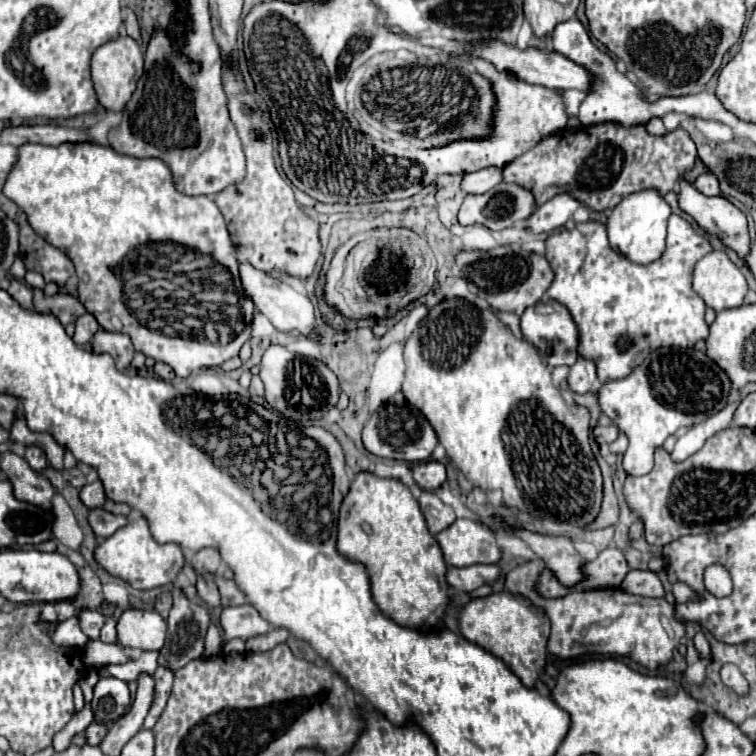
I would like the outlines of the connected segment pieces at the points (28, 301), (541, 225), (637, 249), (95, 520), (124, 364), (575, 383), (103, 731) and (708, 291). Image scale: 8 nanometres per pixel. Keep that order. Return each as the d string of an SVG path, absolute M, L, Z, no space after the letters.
M12 280L8 286L8 294L24 308L32 310L32 288L26 282L20 280Z
M558 194L534 210L534 214L528 218L528 228L532 232L552 232L554 228L564 226L578 206L580 202L576 198Z
M654 188L640 190L640 192L626 196L618 206L614 206L610 210L610 216L606 220L610 246L618 254L622 254L628 260L638 262L638 264L650 264L650 262L658 260L662 256L662 250L664 250L666 224L668 224L670 214L672 214L672 210L670 210L668 202Z
M94 508L94 510L90 510L90 514L88 514L88 522L90 522L90 526L92 526L92 530L94 530L94 534L96 534L98 538L108 538L108 536L112 536L118 528L122 528L122 526L128 522L128 518L126 518L126 516L110 514L110 512L106 512L104 508Z
M100 328L94 338L92 338L92 350L96 354L110 354L116 360L116 368L118 370L126 370L132 362L134 356L134 348L130 342L128 334L120 334L120 332L108 332L104 328Z
M578 358L578 362L570 368L568 386L576 394L586 394L590 390L590 384L596 380L596 364L586 358Z
M94 720L94 722L84 730L84 734L86 734L86 742L88 742L90 746L100 746L100 742L104 740L104 736L108 734L108 726L106 726L104 722Z
M712 250L696 262L694 290L716 312L724 308L738 308L748 292L748 284L738 266L724 250Z

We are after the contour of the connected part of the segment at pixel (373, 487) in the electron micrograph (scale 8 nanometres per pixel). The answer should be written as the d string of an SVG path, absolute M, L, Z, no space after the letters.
M370 472L356 474L340 510L338 550L346 558L358 560L366 566L374 602L396 624L414 628L420 632L432 632L444 626L446 608L450 604L448 582L446 582L448 566L444 562L444 556L436 538L426 528L426 520L420 512L418 500L410 494L410 490L402 482L390 480L390 478L378 478Z

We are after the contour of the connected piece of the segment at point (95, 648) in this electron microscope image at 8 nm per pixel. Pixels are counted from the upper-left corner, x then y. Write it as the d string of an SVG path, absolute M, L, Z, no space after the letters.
M90 640L82 652L84 652L84 664L96 670L104 664L126 664L132 660L126 648L122 648L120 644L104 644L100 640Z

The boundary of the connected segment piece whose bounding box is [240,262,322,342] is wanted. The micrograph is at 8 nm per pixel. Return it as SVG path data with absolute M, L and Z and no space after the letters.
M240 262L240 280L244 286L244 294L254 300L256 310L260 314L264 314L278 330L288 332L288 334L300 334L300 336L306 336L316 342L322 340L322 336L314 330L314 304L306 296L296 292L292 286L284 284L282 280L278 280L266 272L254 270L248 262Z

